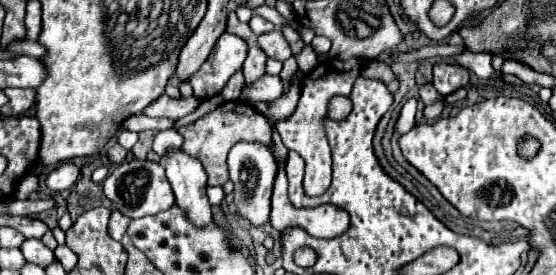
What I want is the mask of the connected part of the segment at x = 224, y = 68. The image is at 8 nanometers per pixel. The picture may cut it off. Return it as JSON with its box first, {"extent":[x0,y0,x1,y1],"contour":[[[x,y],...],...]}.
{"extent":[189,33,249,99],"contour":[[[223,33],[209,59],[203,63],[203,67],[197,71],[197,75],[193,75],[193,79],[189,79],[195,97],[199,99],[209,99],[215,93],[219,93],[225,83],[243,69],[245,63],[245,55],[249,51],[249,45],[245,39],[233,35],[233,33]]]}

